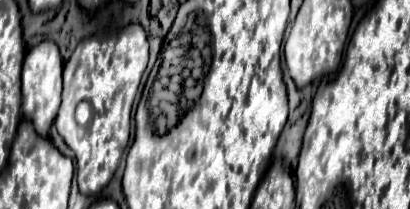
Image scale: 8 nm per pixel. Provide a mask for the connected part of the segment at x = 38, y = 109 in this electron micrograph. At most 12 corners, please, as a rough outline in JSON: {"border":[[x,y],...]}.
{"border":[[45,40],[23,62],[21,110],[49,136],[61,104],[63,60]]}

